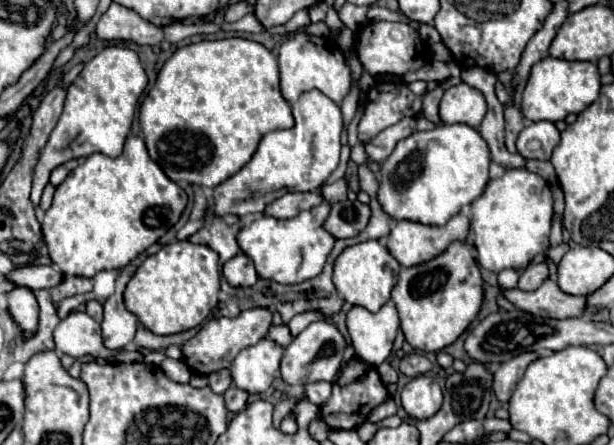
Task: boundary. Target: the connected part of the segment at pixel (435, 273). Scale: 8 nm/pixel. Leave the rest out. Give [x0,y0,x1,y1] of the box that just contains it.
[391,240,483,352]

